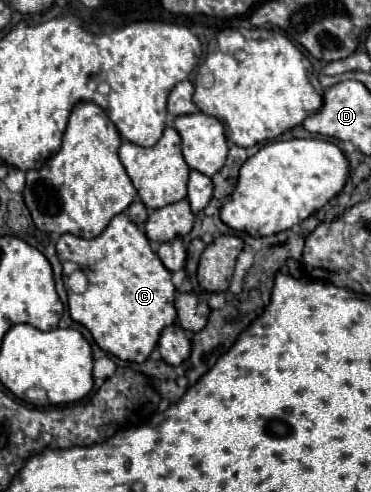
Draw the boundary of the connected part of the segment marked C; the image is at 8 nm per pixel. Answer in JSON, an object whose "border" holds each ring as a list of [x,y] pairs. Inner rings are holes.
{"border":[[[120,213],[94,239],[62,235],[56,243],[56,253],[66,277],[74,269],[82,269],[90,281],[84,293],[68,293],[70,317],[92,333],[102,351],[124,361],[144,363],[156,347],[160,331],[176,321],[176,289],[170,271],[152,251],[148,237],[126,213]]]}

